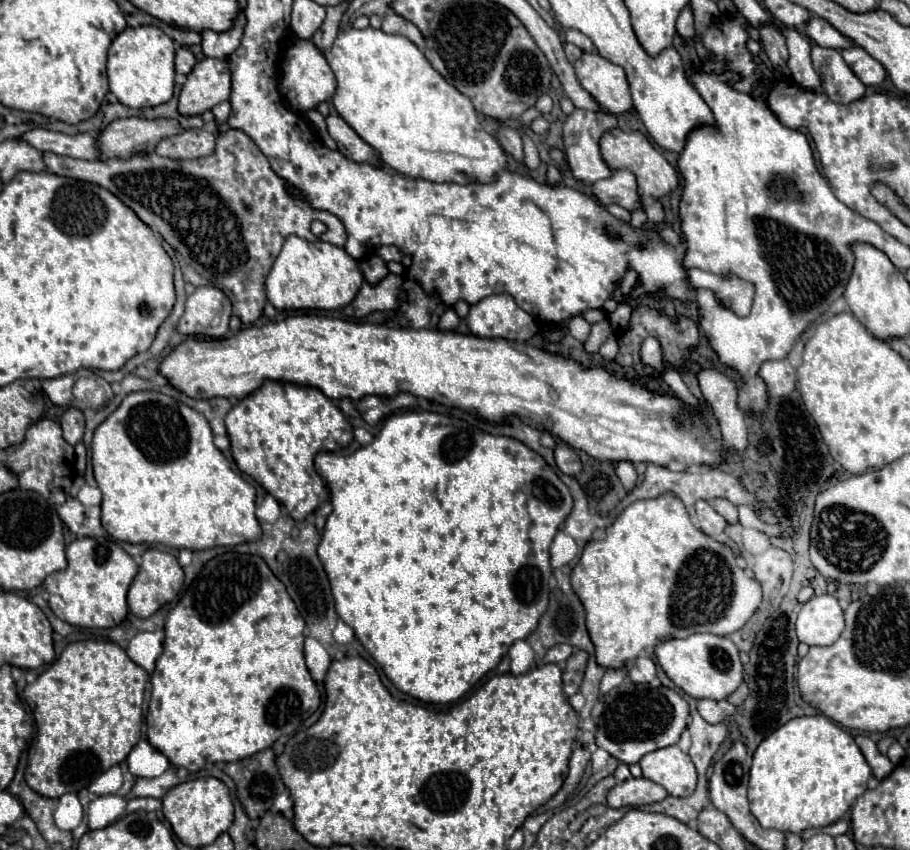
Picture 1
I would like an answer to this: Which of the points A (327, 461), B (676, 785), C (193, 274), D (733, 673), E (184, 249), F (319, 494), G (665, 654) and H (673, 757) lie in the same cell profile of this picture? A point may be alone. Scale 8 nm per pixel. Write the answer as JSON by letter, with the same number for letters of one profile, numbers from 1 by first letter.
{"A":1,"B":2,"C":3,"D":4,"E":3,"F":5,"G":4,"H":2}

